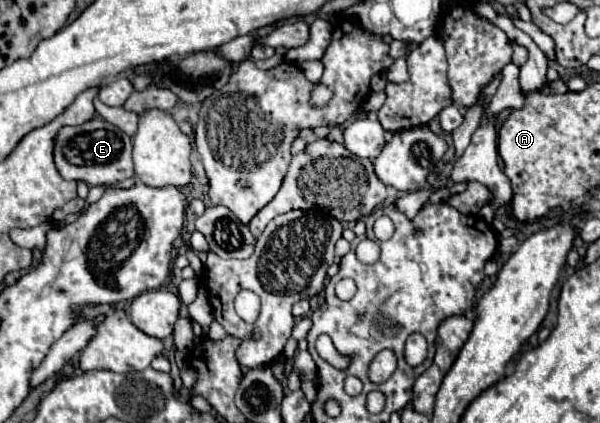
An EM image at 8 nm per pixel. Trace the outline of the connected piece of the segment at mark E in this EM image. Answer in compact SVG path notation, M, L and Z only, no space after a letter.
M95 117L81 125L61 127L55 135L53 161L63 179L85 181L91 187L113 185L135 175L131 159L131 137L101 117Z

